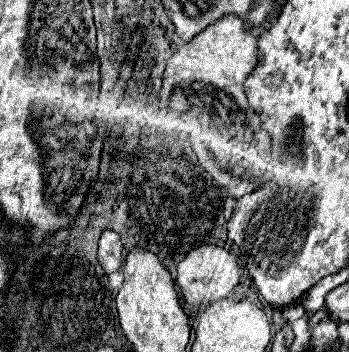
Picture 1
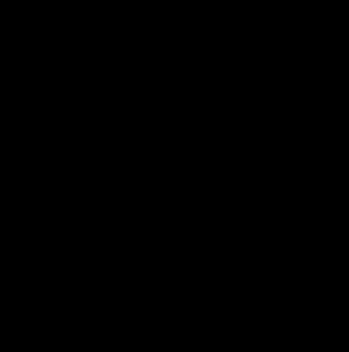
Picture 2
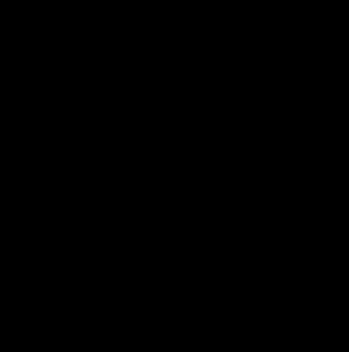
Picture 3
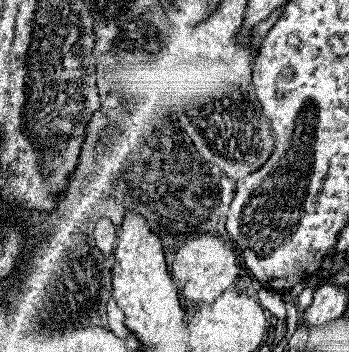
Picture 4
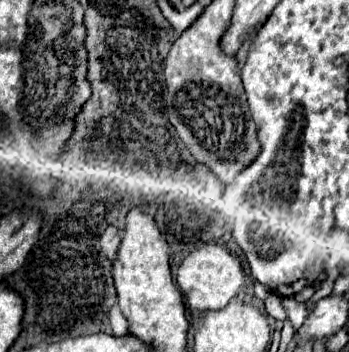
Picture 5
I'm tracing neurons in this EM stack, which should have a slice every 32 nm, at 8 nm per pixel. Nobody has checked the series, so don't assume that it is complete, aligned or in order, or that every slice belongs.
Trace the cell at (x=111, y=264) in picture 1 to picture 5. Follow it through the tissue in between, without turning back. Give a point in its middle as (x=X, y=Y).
(x=111, y=242)

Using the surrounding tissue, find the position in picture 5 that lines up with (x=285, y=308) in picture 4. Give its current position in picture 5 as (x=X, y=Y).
(x=290, y=317)

